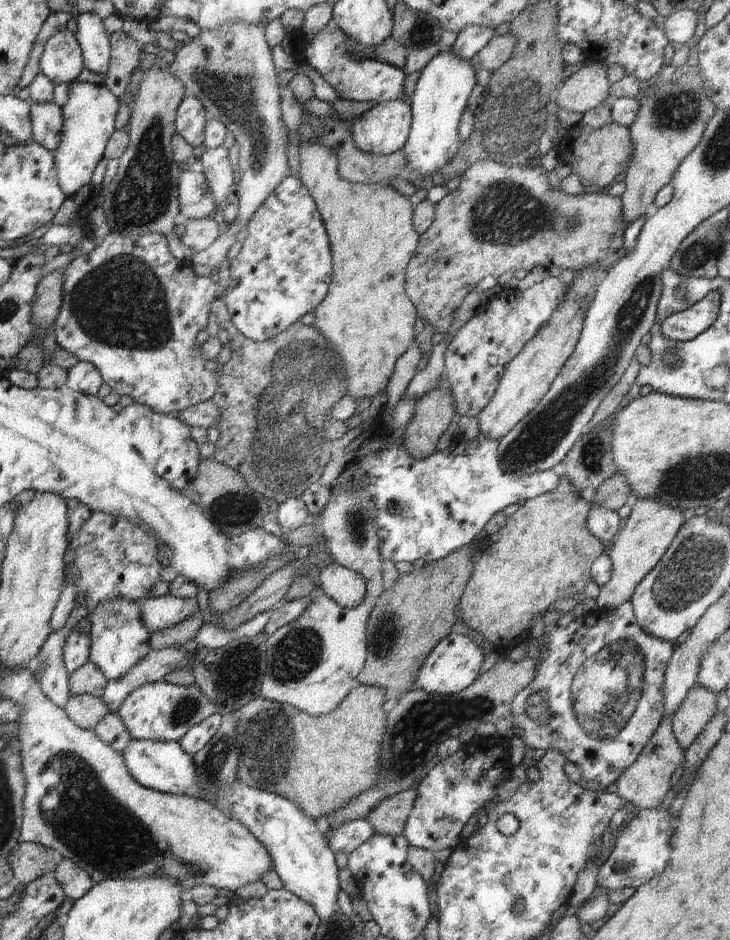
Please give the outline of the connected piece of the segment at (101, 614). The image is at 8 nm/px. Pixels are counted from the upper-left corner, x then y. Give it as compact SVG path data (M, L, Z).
M124 597L99 602L87 616L91 630L89 635L89 661L99 666L108 680L124 676L132 666L148 654L150 630L141 618L141 603Z

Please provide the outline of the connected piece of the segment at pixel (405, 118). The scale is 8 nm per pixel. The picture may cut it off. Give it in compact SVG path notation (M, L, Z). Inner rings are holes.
M386 101L363 112L357 119L346 122L350 126L355 145L365 153L389 155L403 150L411 131L412 109L408 101Z

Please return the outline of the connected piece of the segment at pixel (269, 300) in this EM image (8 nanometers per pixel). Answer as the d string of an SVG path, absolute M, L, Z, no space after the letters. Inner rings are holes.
M293 174L288 175L260 205L248 223L248 237L232 265L229 266L230 287L220 296L233 325L246 338L265 341L274 338L312 312L326 298L331 285L333 260L329 236L318 207L308 189Z

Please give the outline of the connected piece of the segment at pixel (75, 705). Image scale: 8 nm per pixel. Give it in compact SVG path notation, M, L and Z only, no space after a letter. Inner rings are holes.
M91 694L72 695L63 708L80 728L94 730L95 726L109 712L107 704L101 698Z

